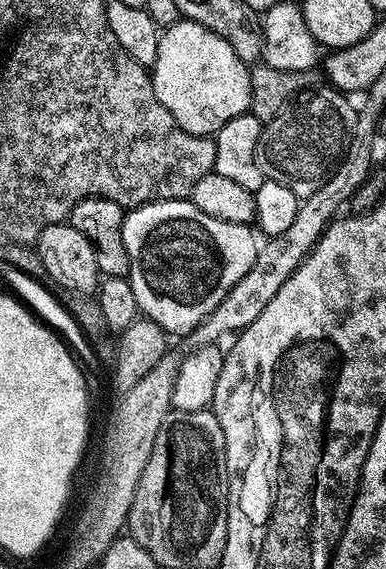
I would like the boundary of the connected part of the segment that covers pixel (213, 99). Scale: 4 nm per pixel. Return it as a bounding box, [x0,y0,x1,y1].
[152,17,250,137]

